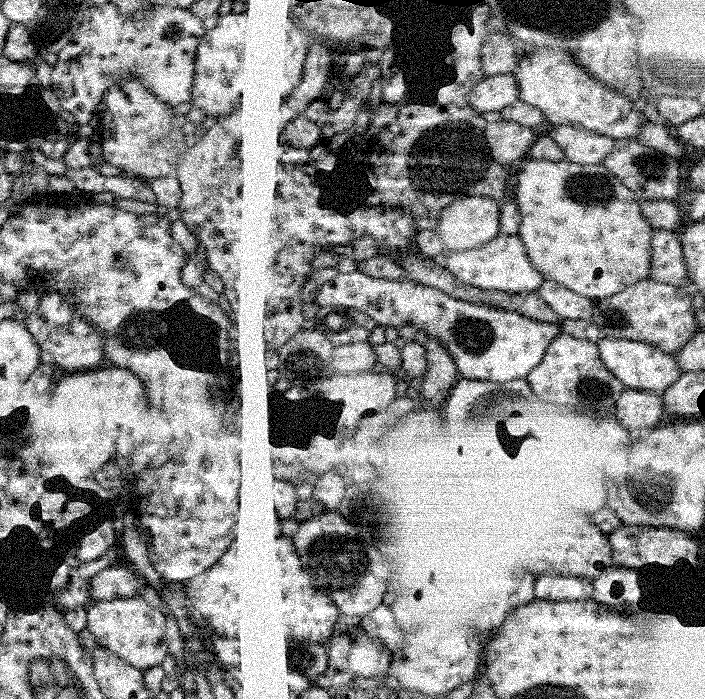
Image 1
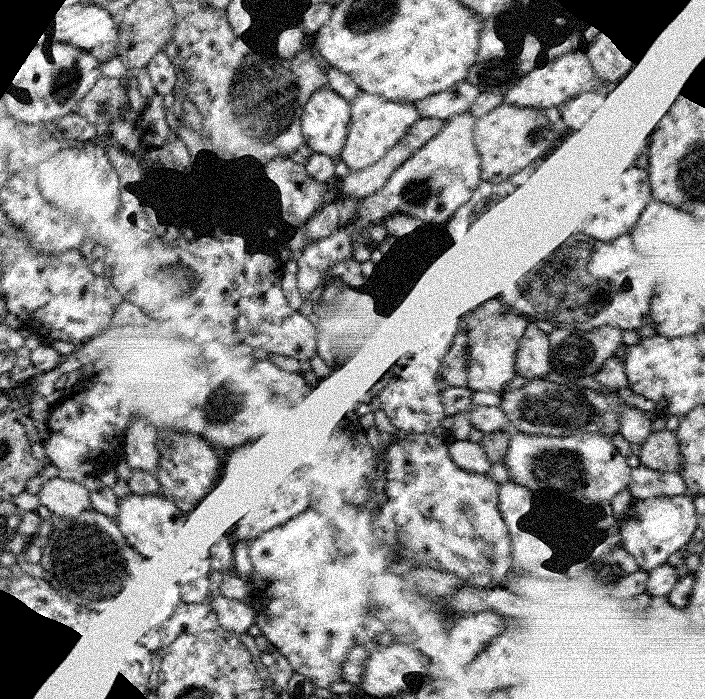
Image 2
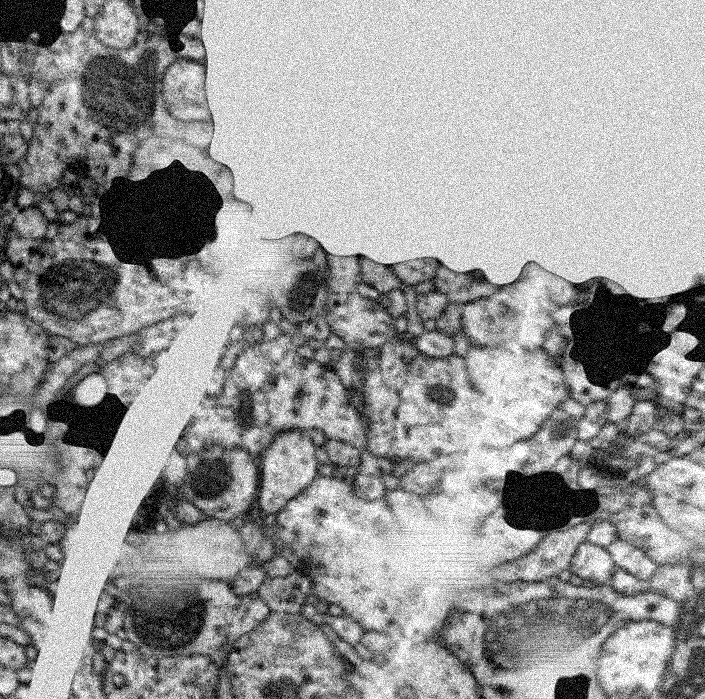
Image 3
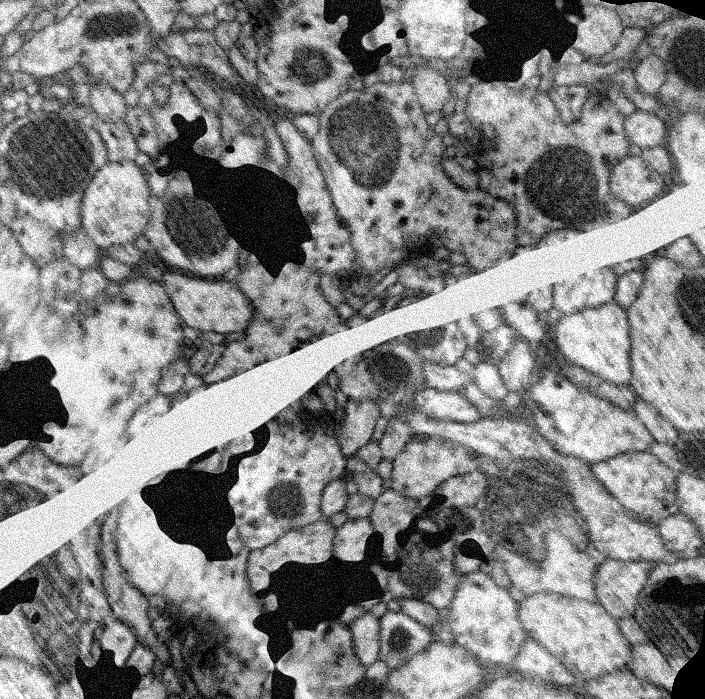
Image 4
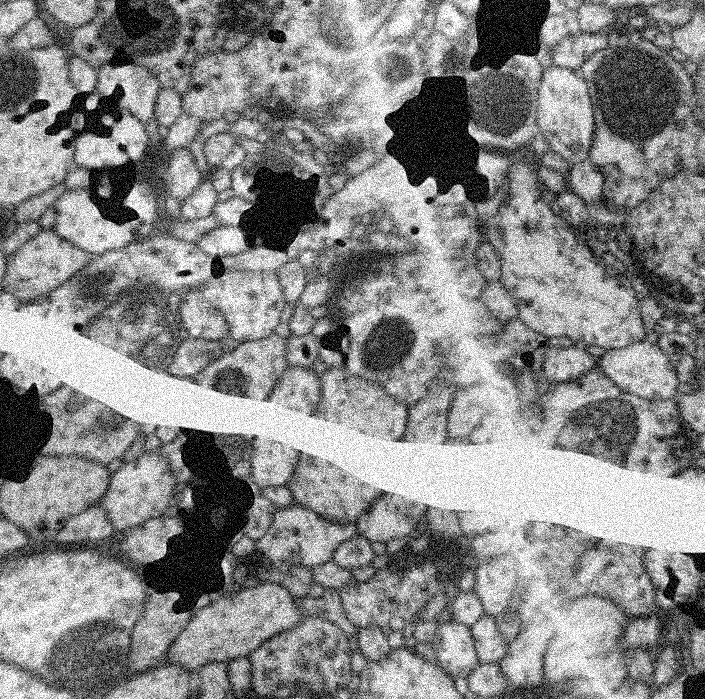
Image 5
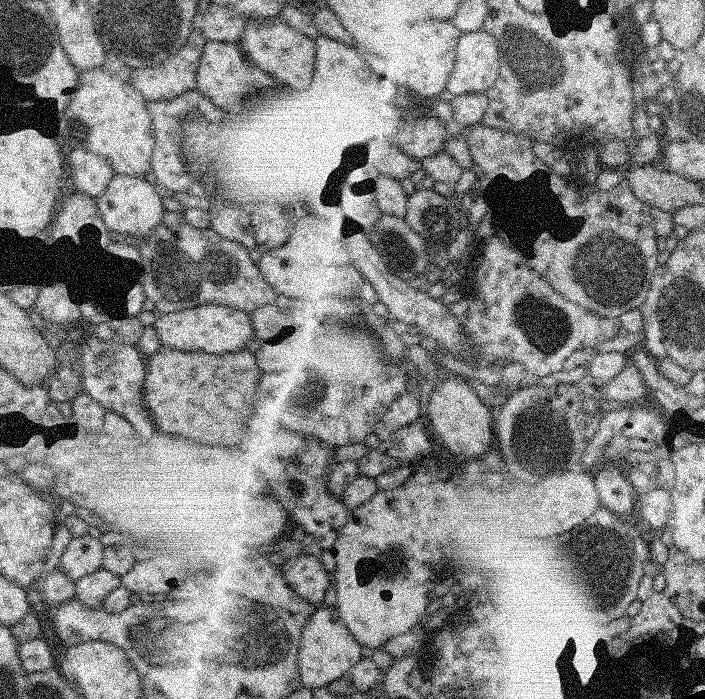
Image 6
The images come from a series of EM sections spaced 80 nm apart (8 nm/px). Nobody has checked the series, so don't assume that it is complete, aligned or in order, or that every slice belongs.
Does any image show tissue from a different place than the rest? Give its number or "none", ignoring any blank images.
none

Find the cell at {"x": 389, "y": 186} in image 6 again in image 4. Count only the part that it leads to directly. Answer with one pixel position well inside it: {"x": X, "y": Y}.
{"x": 443, "y": 378}

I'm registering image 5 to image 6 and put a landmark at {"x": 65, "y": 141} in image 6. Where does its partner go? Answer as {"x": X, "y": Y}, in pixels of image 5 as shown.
{"x": 49, "y": 543}

